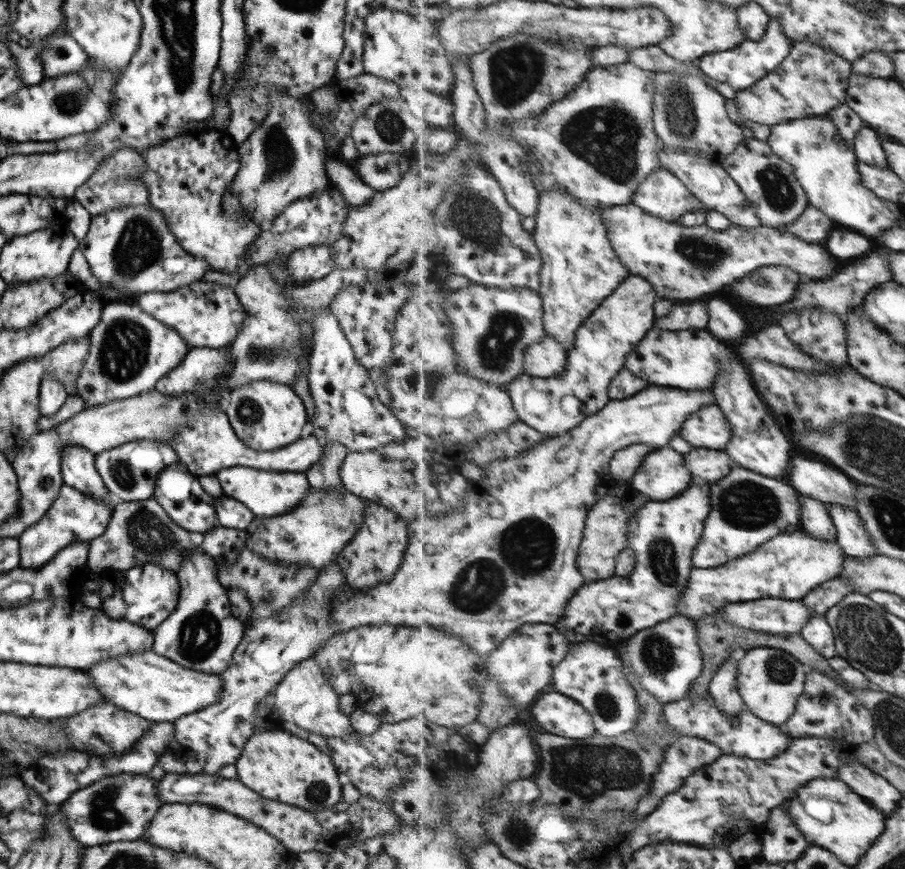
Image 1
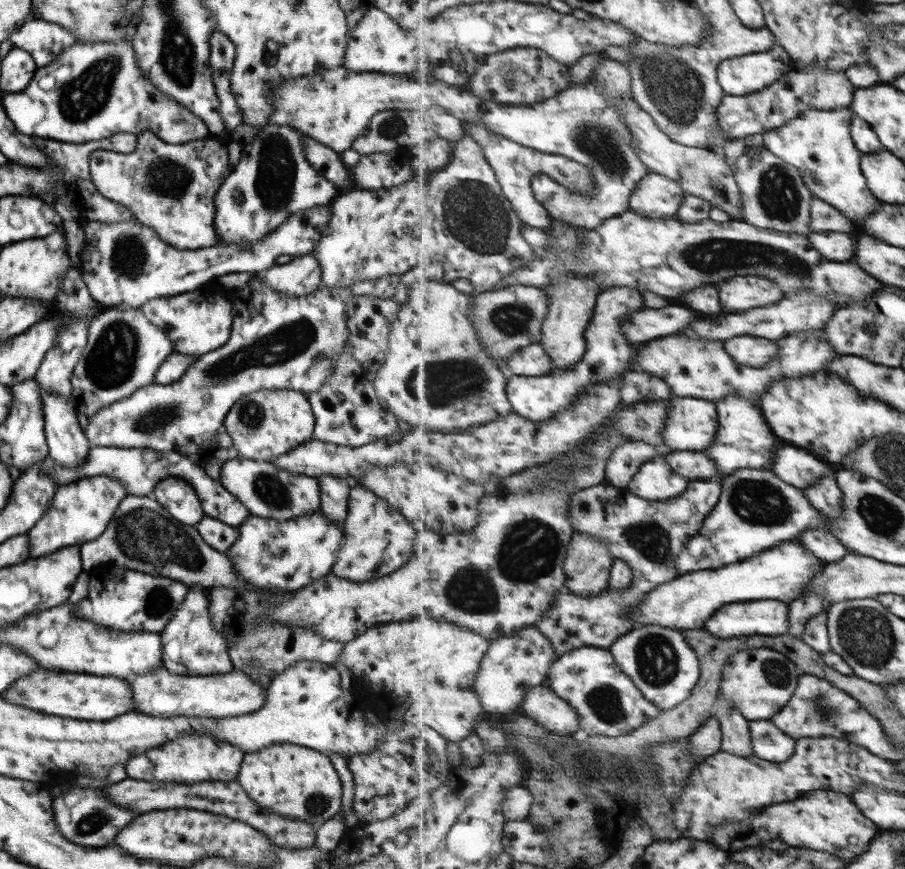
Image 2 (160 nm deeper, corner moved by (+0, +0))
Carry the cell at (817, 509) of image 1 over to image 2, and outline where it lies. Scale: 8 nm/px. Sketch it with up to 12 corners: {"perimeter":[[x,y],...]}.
{"perimeter":[[827,526],[809,529],[801,539],[827,564],[849,554]]}

